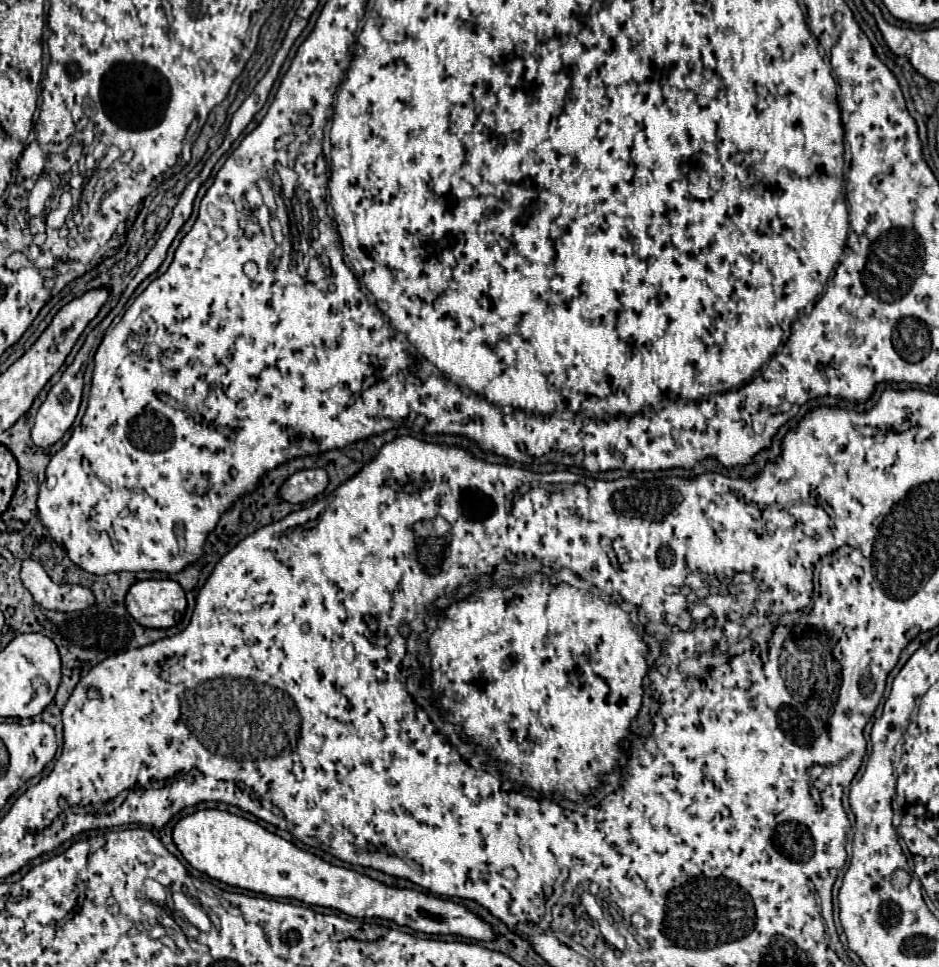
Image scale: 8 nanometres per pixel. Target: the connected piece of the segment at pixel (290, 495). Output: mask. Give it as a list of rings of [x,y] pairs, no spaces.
[[[307,469],[291,475],[281,487],[281,497],[289,503],[305,503],[327,487],[327,473],[323,469]]]

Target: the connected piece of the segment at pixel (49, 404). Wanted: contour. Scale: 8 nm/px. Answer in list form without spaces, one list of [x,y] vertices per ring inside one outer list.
[[[81,349],[75,357],[75,361],[65,369],[65,373],[61,375],[59,383],[55,383],[47,395],[47,399],[43,401],[43,405],[39,407],[37,415],[35,415],[35,425],[31,429],[31,437],[35,441],[37,447],[51,447],[53,443],[57,443],[65,431],[73,425],[75,417],[77,417],[77,409],[81,403],[81,391],[83,391],[83,373],[85,373],[85,361],[87,361],[89,351]]]

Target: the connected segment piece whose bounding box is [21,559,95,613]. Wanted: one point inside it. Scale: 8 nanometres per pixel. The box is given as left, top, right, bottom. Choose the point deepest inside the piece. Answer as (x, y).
(66, 598)

